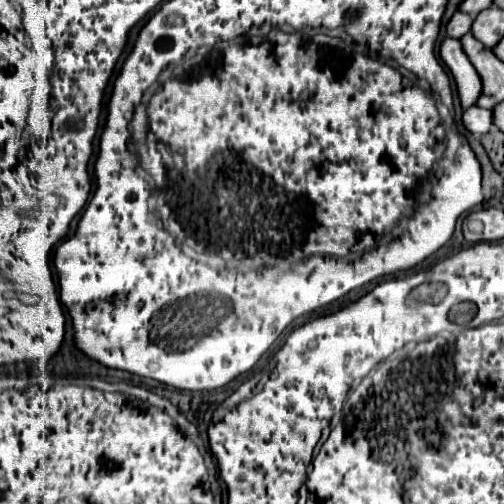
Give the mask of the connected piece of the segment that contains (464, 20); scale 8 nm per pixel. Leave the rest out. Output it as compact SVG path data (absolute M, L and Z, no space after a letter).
M454 13L454 17L450 19L450 23L446 25L446 33L448 37L454 37L454 39L462 39L466 33L472 31L472 15L468 13Z

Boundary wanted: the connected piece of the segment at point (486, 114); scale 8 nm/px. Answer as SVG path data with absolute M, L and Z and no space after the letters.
M472 107L472 109L466 109L464 111L464 117L462 117L466 129L470 133L478 133L478 135L484 135L490 131L494 119L492 119L492 111L490 109L482 109L482 107Z

